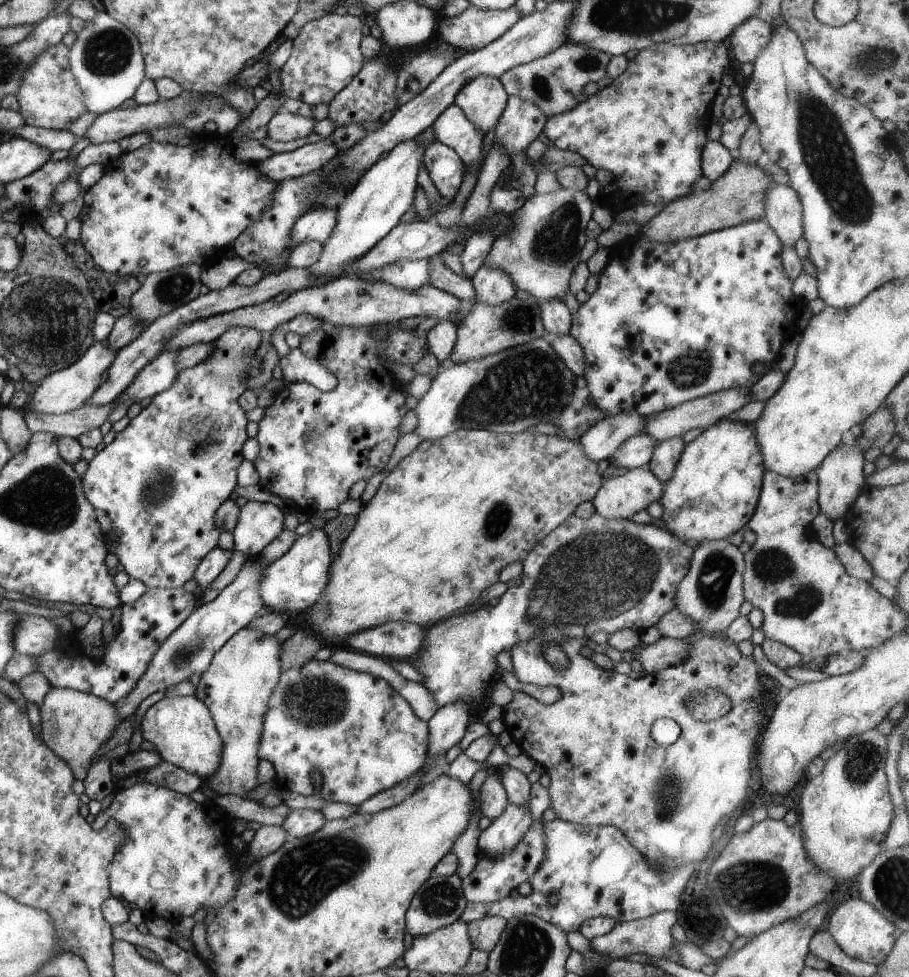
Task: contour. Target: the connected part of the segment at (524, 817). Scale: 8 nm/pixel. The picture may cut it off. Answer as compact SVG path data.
M507 803L503 812L480 831L478 850L481 856L496 857L508 853L519 842L532 822L530 810Z

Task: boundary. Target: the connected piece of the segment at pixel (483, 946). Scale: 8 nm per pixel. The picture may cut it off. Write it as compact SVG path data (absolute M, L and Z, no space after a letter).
M497 915L469 921L467 923L469 938L473 949L479 949L488 953L505 928L506 921Z

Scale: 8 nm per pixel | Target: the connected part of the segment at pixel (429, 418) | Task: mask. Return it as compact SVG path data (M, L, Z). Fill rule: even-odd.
M539 337L526 343L509 347L479 359L467 359L460 363L443 365L433 376L430 389L415 405L417 427L413 431L423 439L438 439L457 429L485 429L496 433L520 433L537 424L554 421L570 403L574 386L574 374L555 354L547 337Z

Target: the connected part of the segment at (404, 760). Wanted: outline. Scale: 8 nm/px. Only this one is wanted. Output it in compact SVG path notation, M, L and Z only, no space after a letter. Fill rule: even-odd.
M311 659L299 668L279 673L263 715L258 758L269 760L273 765L273 782L277 788L303 796L318 793L325 803L357 806L376 792L405 780L423 766L427 735L427 723L413 714L407 702L383 678L349 670L333 664L330 659ZM311 770L321 773L319 791L309 777Z

